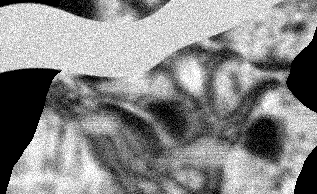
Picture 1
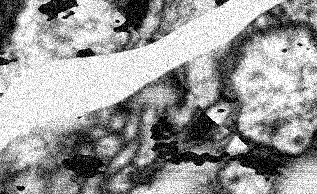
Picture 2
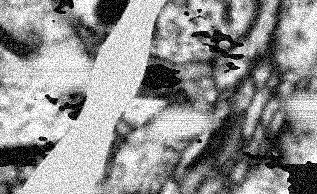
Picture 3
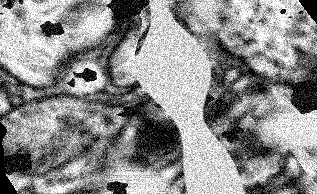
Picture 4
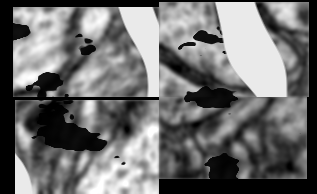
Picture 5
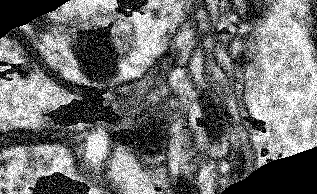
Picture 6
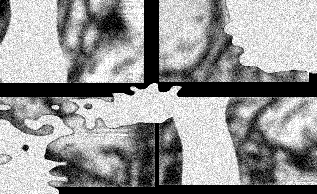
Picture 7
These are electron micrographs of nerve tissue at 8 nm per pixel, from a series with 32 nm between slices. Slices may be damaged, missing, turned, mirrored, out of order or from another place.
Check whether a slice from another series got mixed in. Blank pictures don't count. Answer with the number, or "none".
none

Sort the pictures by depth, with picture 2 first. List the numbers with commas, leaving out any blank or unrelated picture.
2, 6, 1, 3, 5, 4, 7

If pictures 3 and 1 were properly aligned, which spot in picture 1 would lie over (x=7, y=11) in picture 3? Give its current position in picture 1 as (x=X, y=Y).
(x=248, y=28)

